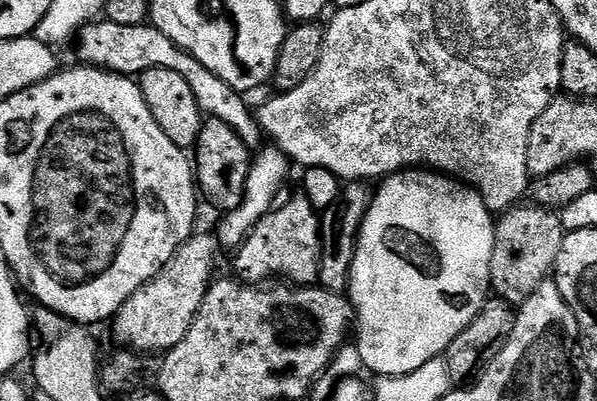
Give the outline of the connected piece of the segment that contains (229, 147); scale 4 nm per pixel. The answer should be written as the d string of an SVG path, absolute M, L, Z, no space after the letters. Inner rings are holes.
M214 118L204 119L203 129L193 149L193 167L202 199L204 196L219 214L232 212L241 206L252 159L253 152L229 125Z

